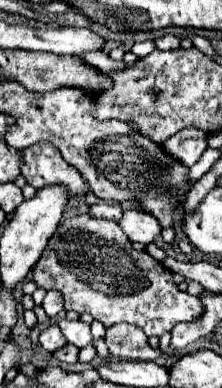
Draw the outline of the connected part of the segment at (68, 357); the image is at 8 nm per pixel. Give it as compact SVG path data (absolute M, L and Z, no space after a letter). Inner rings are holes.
M67 344L67 346L63 346L61 350L57 350L57 352L53 354L53 358L61 360L61 362L65 362L65 364L75 364L77 358L79 358L79 348L73 346L73 344Z

